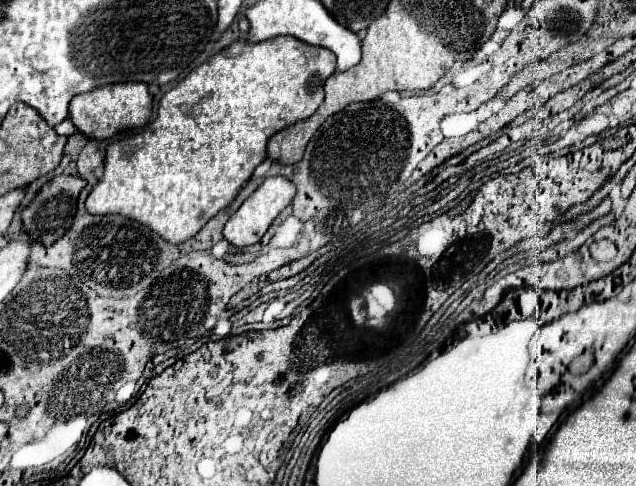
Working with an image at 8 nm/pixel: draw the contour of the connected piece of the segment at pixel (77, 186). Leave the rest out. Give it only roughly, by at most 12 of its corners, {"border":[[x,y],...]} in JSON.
{"border":[[61,174],[21,210],[31,242],[55,244],[71,228],[87,182]]}

